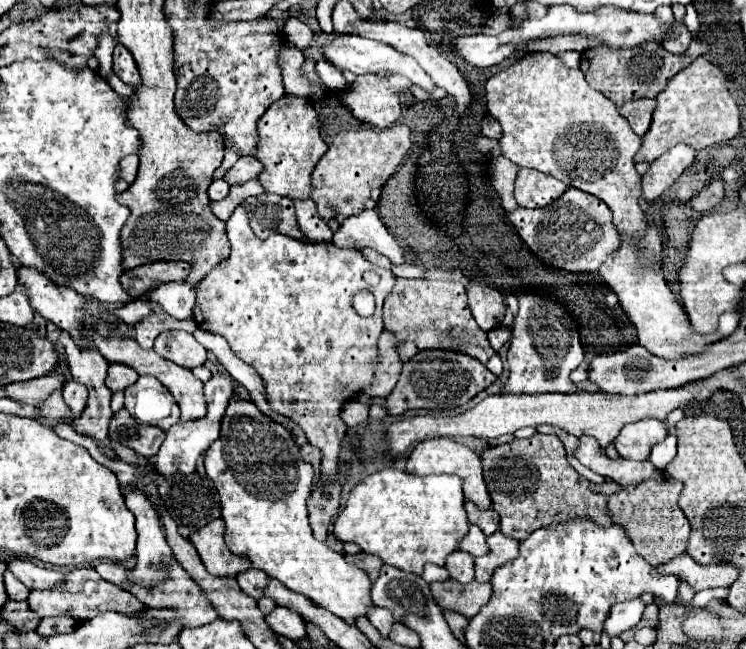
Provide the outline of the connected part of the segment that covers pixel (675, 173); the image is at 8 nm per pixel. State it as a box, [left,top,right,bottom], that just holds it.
[643,144,695,200]

